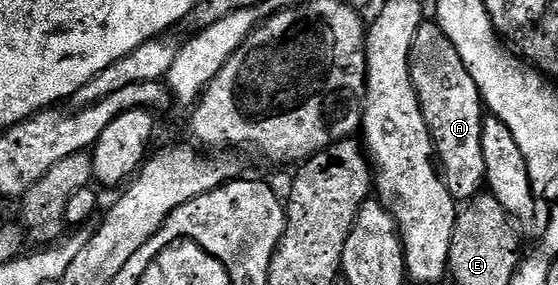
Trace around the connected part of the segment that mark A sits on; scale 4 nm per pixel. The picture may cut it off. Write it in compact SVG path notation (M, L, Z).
M421 24L410 50L410 74L426 126L432 135L435 159L442 169L442 179L448 193L457 202L467 202L481 195L486 184L486 158L482 158L482 126L486 109L480 91L470 78L470 70L458 58L458 50L446 38L439 24Z

